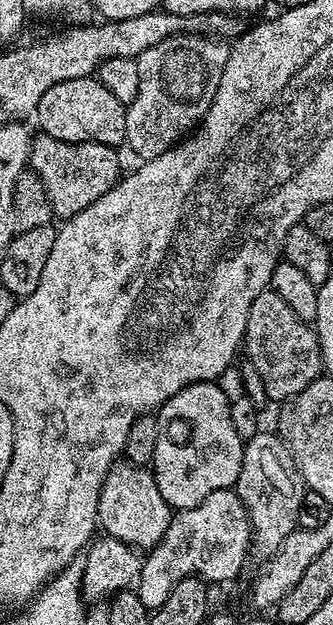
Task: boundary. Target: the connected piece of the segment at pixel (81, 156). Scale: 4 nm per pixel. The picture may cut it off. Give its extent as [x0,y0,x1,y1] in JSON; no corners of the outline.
[29,132,120,219]

